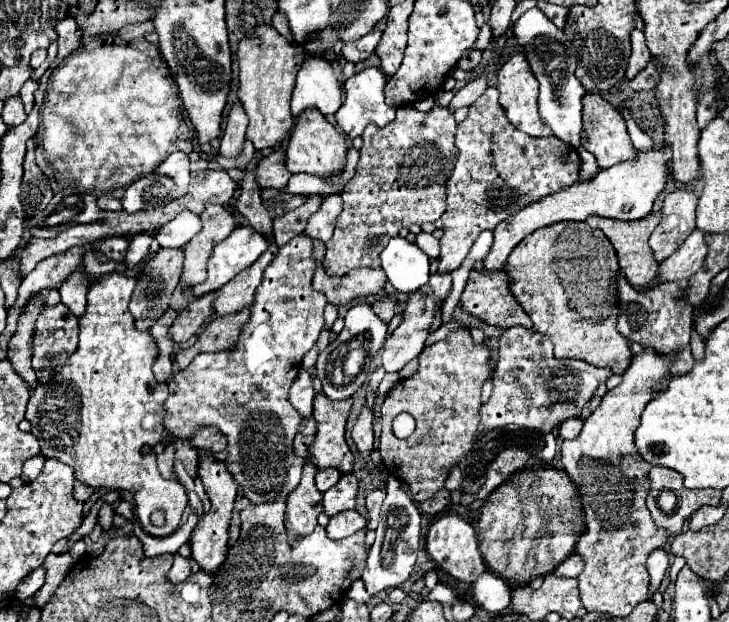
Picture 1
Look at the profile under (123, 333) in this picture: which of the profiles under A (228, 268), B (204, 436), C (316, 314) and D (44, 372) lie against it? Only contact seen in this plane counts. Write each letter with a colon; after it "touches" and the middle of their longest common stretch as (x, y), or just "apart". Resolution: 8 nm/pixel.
A: apart
B: apart
C: touches (163, 408)
D: touches (68, 358)

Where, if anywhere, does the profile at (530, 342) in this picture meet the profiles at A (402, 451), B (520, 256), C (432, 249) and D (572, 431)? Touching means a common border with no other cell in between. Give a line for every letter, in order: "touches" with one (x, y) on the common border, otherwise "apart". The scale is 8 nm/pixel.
A: touches (479, 419)
B: touches (570, 358)
C: apart
D: touches (566, 420)

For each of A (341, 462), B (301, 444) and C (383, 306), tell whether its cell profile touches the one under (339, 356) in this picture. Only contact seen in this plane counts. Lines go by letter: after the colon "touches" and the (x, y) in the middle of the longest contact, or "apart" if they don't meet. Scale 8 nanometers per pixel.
A: touches (333, 399)
B: apart
C: touches (377, 315)

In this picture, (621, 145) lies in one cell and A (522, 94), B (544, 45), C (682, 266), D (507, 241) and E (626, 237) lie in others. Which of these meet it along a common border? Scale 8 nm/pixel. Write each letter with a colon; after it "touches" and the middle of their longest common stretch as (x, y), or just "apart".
A: apart
B: touches (581, 119)
C: apart
D: touches (620, 162)
E: apart

